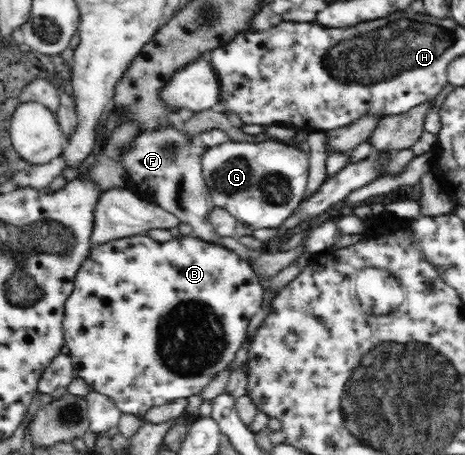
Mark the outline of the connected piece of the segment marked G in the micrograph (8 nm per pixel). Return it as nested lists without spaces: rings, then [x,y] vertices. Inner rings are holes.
[[[227,140],[203,153],[203,176],[212,194],[213,207],[226,209],[237,221],[256,229],[280,228],[294,214],[307,191],[308,154],[295,145],[273,140]]]

